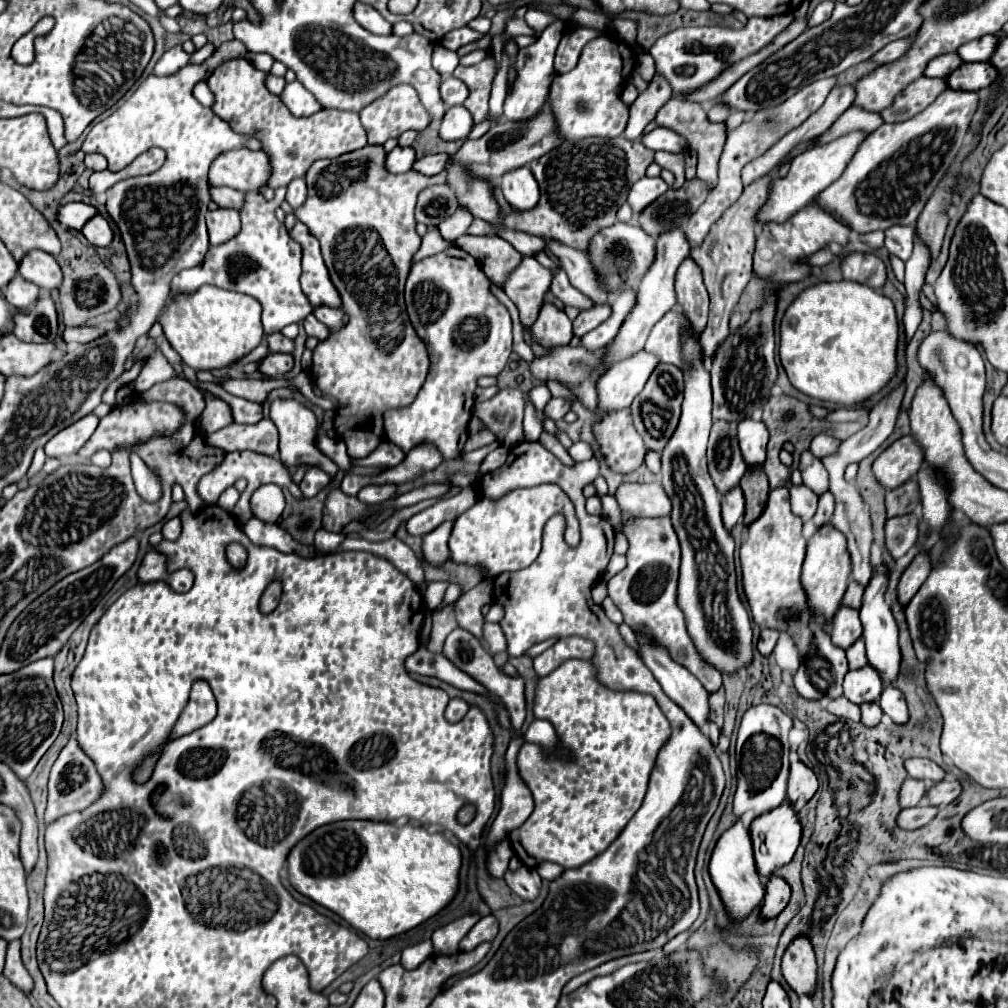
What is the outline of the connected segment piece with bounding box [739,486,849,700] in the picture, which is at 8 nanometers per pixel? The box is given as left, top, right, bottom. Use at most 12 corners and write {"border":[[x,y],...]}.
{"border":[[773,488],[739,550],[761,628],[787,630],[805,700],[839,698],[845,650],[801,586],[805,540]]}

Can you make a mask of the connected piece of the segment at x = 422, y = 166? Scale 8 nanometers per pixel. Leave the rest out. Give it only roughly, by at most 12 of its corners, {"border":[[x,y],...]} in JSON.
{"border":[[447,154],[423,156],[413,162],[413,170],[435,176],[443,170]]}

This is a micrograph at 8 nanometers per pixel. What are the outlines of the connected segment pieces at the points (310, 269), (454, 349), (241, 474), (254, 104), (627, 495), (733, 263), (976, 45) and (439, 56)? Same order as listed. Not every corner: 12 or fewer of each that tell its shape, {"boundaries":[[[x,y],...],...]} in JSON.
{"boundaries":[[[297,222],[289,236],[303,248],[301,288],[311,306],[341,308],[319,242]],[[459,246],[411,266],[405,302],[431,370],[385,412],[405,452],[444,461],[483,428],[477,378],[513,346],[509,310]],[[231,452],[201,478],[199,496],[215,504],[237,478],[247,480],[235,516],[247,522],[251,494],[263,484],[294,484],[279,458]],[[213,70],[211,110],[261,142],[267,188],[367,144],[357,112],[295,118],[265,72]],[[659,482],[621,484],[619,508],[631,516],[671,514]],[[771,174],[745,186],[689,256],[711,302],[701,356],[729,336],[753,272]],[[983,36],[957,48],[963,62],[987,62],[997,38]],[[435,46],[433,68],[443,78],[459,64],[457,52]]]}

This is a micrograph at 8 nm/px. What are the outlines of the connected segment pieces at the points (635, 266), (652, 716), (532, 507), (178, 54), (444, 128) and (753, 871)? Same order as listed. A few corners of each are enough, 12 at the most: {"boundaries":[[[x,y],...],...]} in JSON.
{"boundaries":[[[615,222],[589,244],[599,278],[633,286],[653,264],[655,238]],[[577,658],[533,714],[567,756],[523,743],[529,868],[579,868],[641,806],[671,726]],[[559,486],[483,498],[457,518],[451,560],[491,578],[539,556],[545,522],[567,518],[581,536]],[[173,46],[155,64],[157,76],[173,74],[189,62],[181,46]],[[451,106],[441,120],[443,140],[469,136],[473,118],[465,106]],[[749,828],[717,840],[709,872],[733,920],[763,900]]]}

